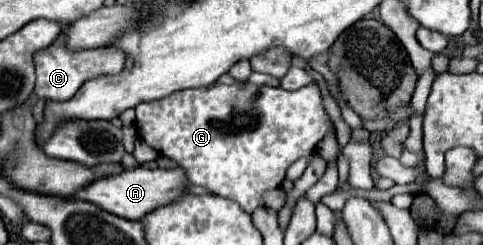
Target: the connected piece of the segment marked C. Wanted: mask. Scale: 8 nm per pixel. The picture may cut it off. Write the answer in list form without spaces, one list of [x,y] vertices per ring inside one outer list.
[[[50,45],[34,55],[36,65],[36,95],[40,99],[54,99],[54,101],[68,101],[80,89],[80,85],[92,77],[102,73],[118,73],[124,67],[124,55],[120,51],[108,49],[90,49],[90,51],[62,51],[62,47]]]

